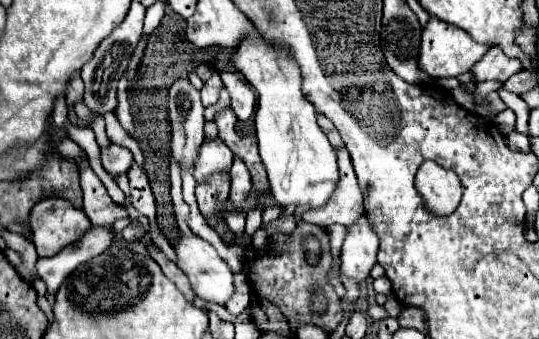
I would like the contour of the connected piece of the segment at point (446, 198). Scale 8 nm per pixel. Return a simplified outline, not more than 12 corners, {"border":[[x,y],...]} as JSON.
{"border":[[419,167],[415,187],[435,215],[455,211],[459,177]]}

